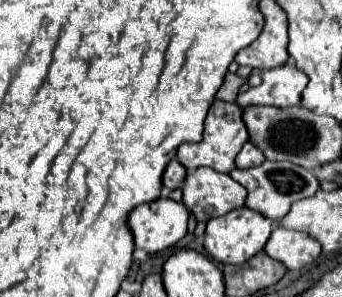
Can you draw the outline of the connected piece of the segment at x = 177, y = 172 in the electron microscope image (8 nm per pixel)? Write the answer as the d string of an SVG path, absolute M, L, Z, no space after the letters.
M172 159L168 165L166 165L166 171L162 175L162 185L168 187L168 189L178 189L182 185L186 177L186 169L180 165L178 159Z

